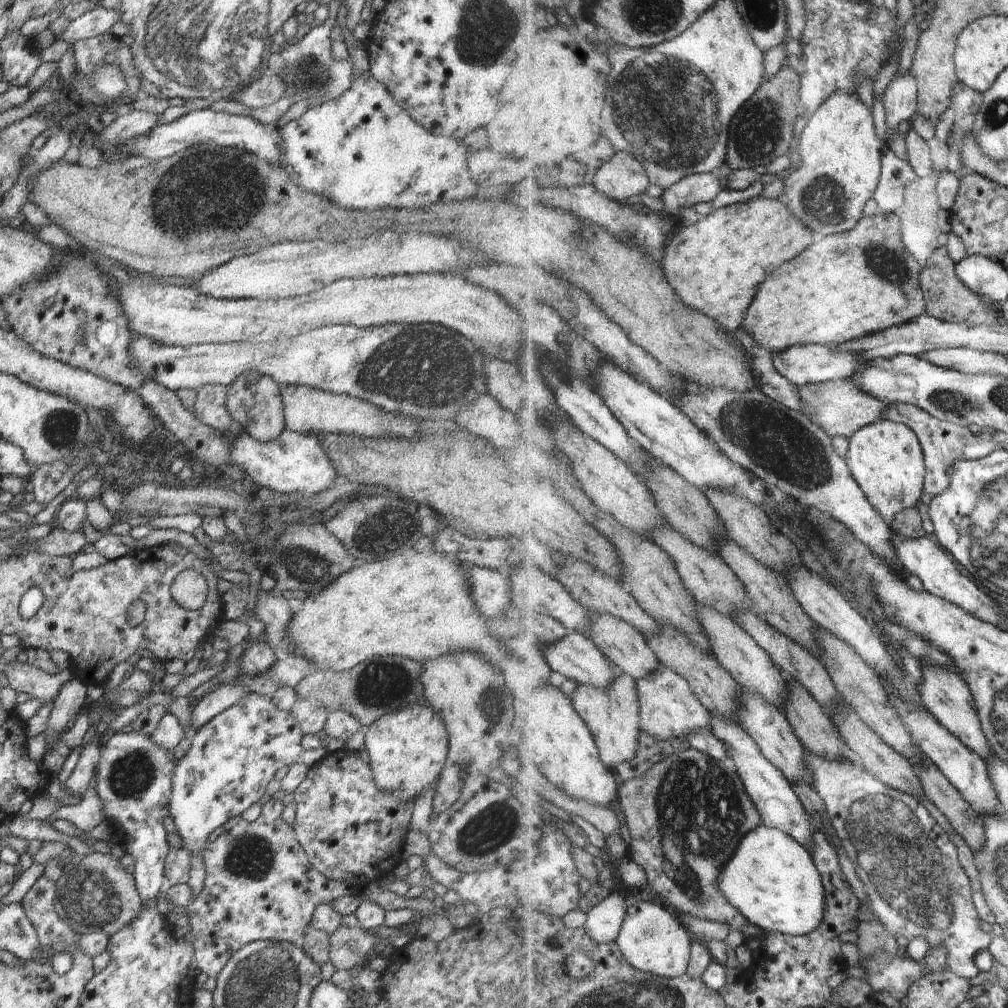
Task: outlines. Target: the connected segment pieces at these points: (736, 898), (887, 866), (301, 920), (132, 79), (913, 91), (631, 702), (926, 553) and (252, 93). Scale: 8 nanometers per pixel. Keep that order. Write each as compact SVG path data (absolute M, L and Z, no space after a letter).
M762 824L746 836L719 881L730 903L770 934L808 935L825 922L828 896L821 870L812 852L781 829Z
M808 752L808 764L815 775L815 788L819 791L819 794L826 800L829 814L834 817L833 826L843 841L842 845L845 846L852 863L854 863L856 871L860 879L865 885L865 889L869 896L868 905L877 917L877 920L887 929L892 932L892 935L898 936L900 934L906 935L909 941L912 941L915 937L925 937L933 949L943 947L948 954L949 969L954 973L957 973L961 978L967 980L976 979L981 975L982 970L980 966L976 964L976 956L980 952L991 951L991 945L993 942L993 935L989 932L987 925L981 920L977 905L975 904L975 895L973 890L973 882L970 879L969 873L961 862L961 853L959 847L955 844L952 836L947 834L938 822L936 818L930 814L930 810L919 802L914 796L887 786L884 782L881 782L875 775L868 772L866 768L858 763L848 761L828 761L826 758L821 758L815 753Z
M271 799L262 806L260 818L255 822L247 822L241 817L232 818L224 824L224 832L206 846L202 854L204 889L185 910L195 935L192 946L197 972L217 978L236 952L257 941L286 942L302 948L303 937L311 925L315 909L320 904L331 904L356 893L350 884L328 880L310 865L293 828L282 819L284 809L282 801Z
M102 34L90 39L85 39L74 45L74 51L77 51L78 60L81 68L86 68L96 65L100 62L111 61L122 66L123 74L125 75L128 91L125 94L124 101L131 102L134 100L134 95L141 89L141 76L136 73L132 66L131 51L128 46L118 37Z
M908 70L892 81L883 97L889 136L896 133L902 122L913 122L919 113L919 85Z
M612 660L610 662L617 674L613 686L600 689L582 684L573 696L573 702L597 741L604 765L610 770L616 770L619 765L635 760L641 748L643 729L641 728L641 701L637 692L638 682L623 672Z
M896 534L893 539L898 552L899 564L906 569L907 574L916 575L921 579L927 592L962 607L965 612L976 616L983 622L1006 629L1007 618L1003 615L1005 608L996 604L996 600L990 598L982 588L978 588L978 584L958 568L955 560L943 547L941 548L939 543L936 544L932 538L928 537L913 540Z
M269 72L246 86L238 95L228 99L235 99L250 109L258 109L270 106L286 95L287 85L283 78Z

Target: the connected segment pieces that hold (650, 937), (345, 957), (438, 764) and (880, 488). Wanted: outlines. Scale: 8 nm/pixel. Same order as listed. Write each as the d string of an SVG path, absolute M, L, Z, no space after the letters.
M636 902L629 907L623 930L616 942L633 968L660 977L679 978L689 970L695 938L680 922L677 912L668 905Z
M340 926L329 936L329 958L337 969L355 972L362 965L366 965L364 957L371 949L382 947L388 942L392 942L392 939L381 939L372 931L361 927Z
M412 704L410 707L386 714L365 728L364 733L366 735L365 751L370 757L369 768L373 773L375 786L381 792L391 795L400 803L408 803L422 795L422 792L435 786L447 760L449 741L445 725L440 721L440 716L433 712L428 704Z
M884 418L881 422L863 427L851 439L847 460L854 479L865 490L870 503L886 520L893 521L902 512L915 508L920 504L922 494L924 494L924 482L927 480L925 449L921 444L921 438L906 424Z

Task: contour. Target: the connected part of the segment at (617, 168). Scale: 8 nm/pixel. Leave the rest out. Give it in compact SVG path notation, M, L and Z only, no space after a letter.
M620 151L596 174L595 188L610 199L624 202L647 193L650 178L643 161Z

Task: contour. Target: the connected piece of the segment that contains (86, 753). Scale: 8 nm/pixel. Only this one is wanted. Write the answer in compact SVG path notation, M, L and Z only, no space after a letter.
M95 736L94 739L88 742L84 750L82 750L79 762L69 780L62 783L63 788L70 790L77 798L82 797L88 791L92 780L95 778L101 758L99 744L102 738L103 736Z

